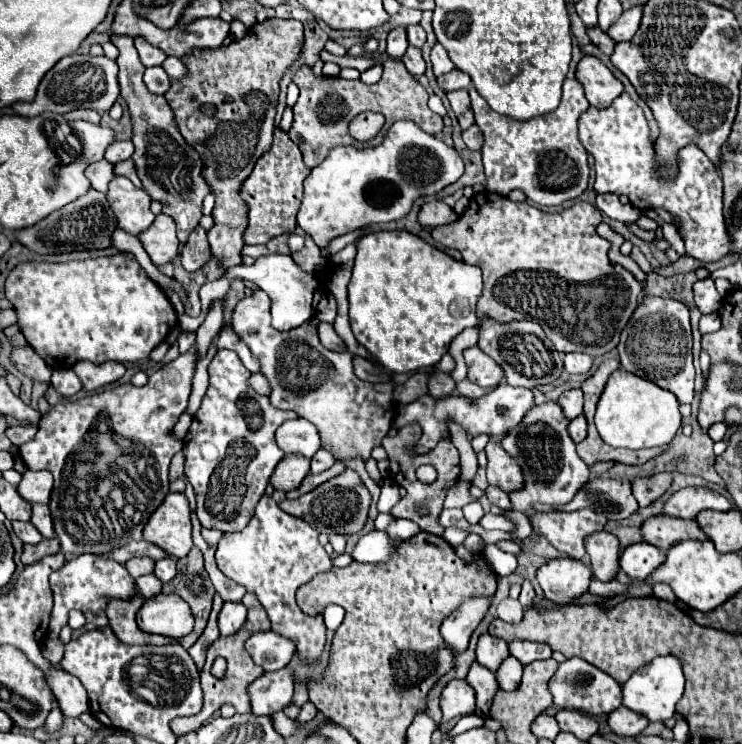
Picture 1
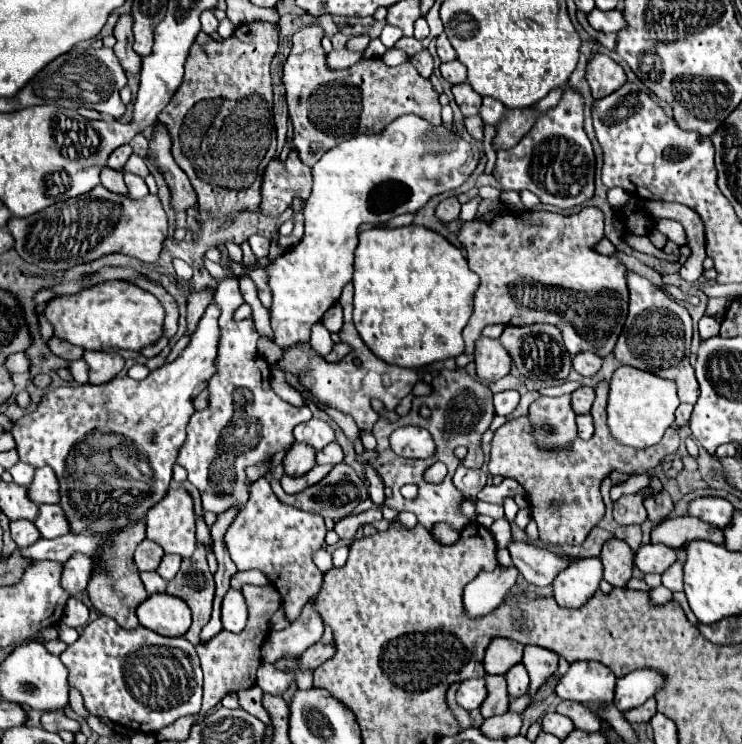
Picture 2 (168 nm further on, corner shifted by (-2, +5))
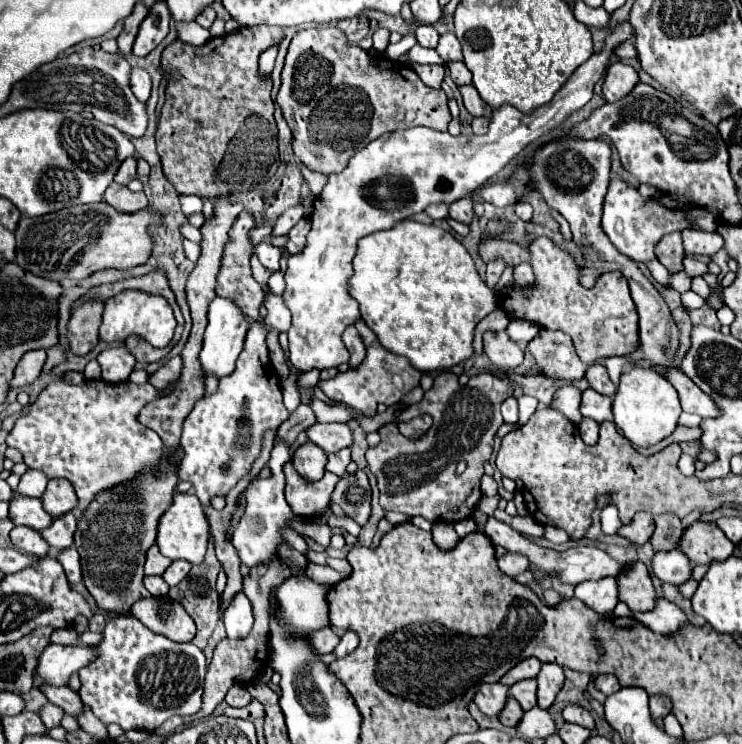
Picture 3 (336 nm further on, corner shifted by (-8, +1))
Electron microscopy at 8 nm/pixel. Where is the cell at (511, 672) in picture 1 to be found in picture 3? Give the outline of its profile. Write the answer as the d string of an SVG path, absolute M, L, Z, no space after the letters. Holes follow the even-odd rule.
M523 679L521 683L515 683L511 687L511 695L519 701L523 711L529 711L537 705L537 681L535 679Z

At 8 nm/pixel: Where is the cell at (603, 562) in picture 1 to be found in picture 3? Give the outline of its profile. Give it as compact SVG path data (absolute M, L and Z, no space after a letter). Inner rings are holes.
M637 561L625 569L625 575L617 579L619 599L627 603L631 611L651 611L657 603L657 591L653 587L647 567Z

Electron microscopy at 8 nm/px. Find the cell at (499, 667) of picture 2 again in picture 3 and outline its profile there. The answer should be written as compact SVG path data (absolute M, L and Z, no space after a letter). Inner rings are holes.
M529 657L529 659L521 661L517 667L513 667L513 671L509 671L509 673L501 679L501 683L505 683L505 685L511 687L511 685L515 685L515 683L521 681L521 679L533 679L533 677L537 677L539 671L541 671L541 661Z

